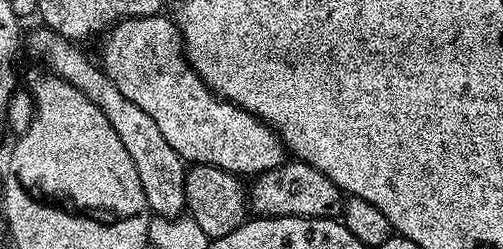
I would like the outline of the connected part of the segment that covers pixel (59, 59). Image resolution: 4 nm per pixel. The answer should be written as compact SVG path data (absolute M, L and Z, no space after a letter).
M37 26L32 33L26 36L26 52L38 59L44 60L43 67L54 75L60 76L66 82L78 86L106 118L110 118L110 126L114 126L114 131L118 138L122 138L122 146L130 150L130 159L134 162L134 170L138 170L138 179L142 181L142 190L146 190L146 202L149 208L157 216L178 216L185 211L184 206L184 174L186 171L185 161L180 155L162 138L162 130L154 126L154 118L150 114L145 114L139 106L134 106L130 98L122 95L122 90L110 82L110 78L104 73L103 68L95 59L84 56L83 47L77 46L73 41L59 36L54 30Z

